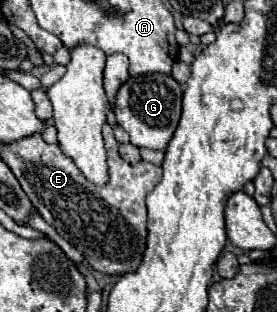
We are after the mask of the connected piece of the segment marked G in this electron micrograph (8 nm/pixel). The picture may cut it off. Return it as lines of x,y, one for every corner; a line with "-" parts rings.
134,75
130,77
116,95
114,115
118,125
130,135
130,143
136,147
164,151
182,113
182,87
170,75

